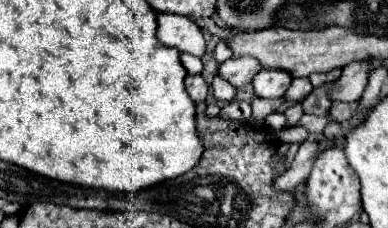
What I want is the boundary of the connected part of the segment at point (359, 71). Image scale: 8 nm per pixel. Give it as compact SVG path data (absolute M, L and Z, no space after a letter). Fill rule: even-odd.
M368 60L348 64L346 68L342 68L342 76L334 82L334 86L328 88L328 98L340 102L356 102L364 92L364 86L368 84L368 72L370 72Z

